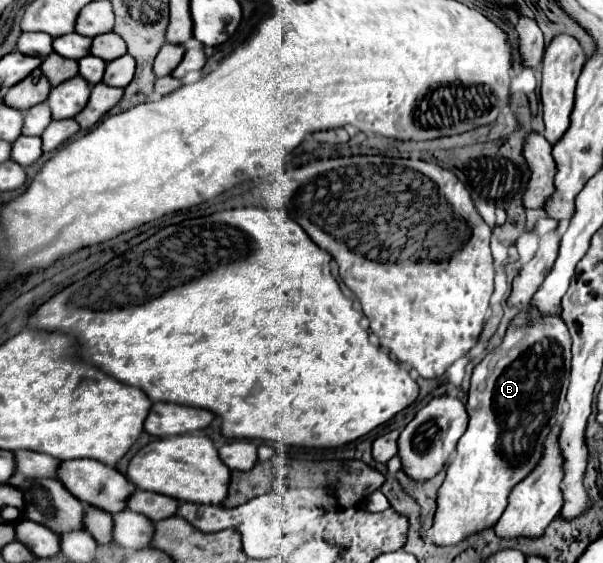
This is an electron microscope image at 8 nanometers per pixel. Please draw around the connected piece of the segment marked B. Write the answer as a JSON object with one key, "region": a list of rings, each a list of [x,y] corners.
{"region":[[[559,315],[539,317],[533,327],[525,325],[525,317],[517,317],[503,339],[473,371],[469,387],[469,427],[457,443],[457,451],[447,467],[447,477],[437,491],[437,511],[429,541],[437,547],[457,545],[459,541],[491,529],[507,507],[511,489],[523,481],[543,457],[543,441],[551,433],[553,425],[563,419],[567,403],[567,377],[571,371],[571,335]]]}

